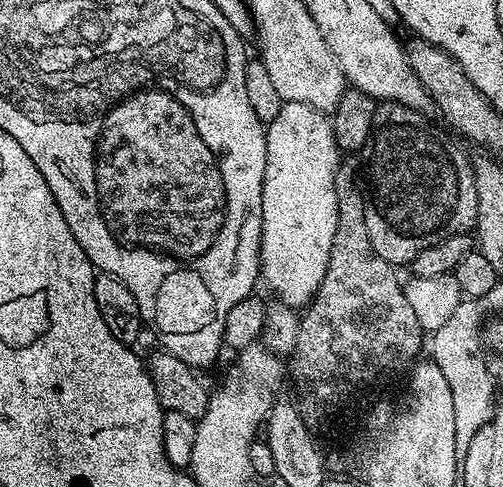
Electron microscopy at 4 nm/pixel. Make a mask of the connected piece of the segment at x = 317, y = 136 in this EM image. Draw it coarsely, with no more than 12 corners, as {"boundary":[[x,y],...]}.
{"boundary":[[329,116],[267,124],[260,274],[312,302],[338,229]]}

